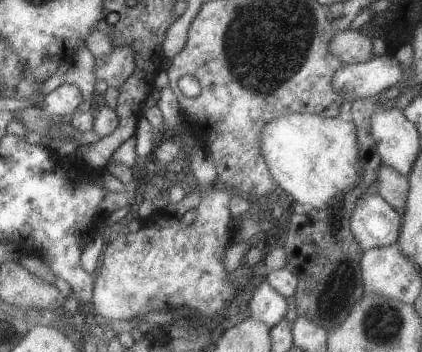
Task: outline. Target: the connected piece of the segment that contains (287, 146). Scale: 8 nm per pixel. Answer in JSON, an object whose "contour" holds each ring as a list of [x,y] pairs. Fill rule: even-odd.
{"contour":[[[283,114],[268,121],[260,131],[259,147],[261,157],[267,164],[274,182],[297,203],[306,208],[322,208],[333,201],[340,192],[348,192],[364,183],[359,173],[359,150],[357,147],[357,128],[353,121],[341,118],[324,118],[317,114]]]}

